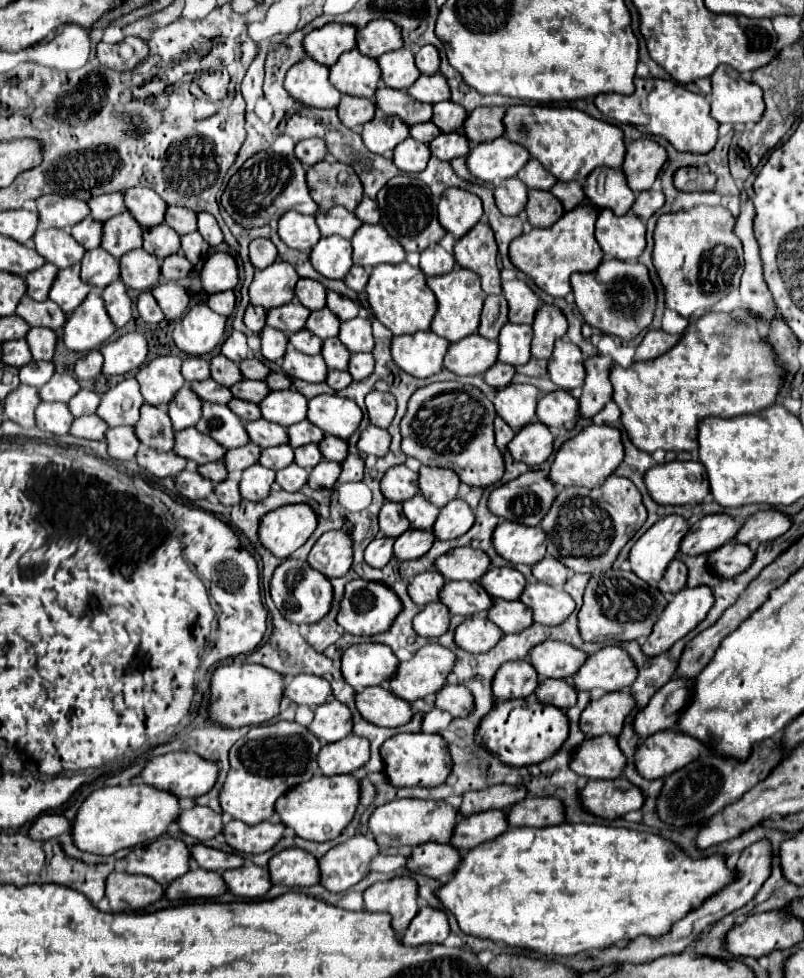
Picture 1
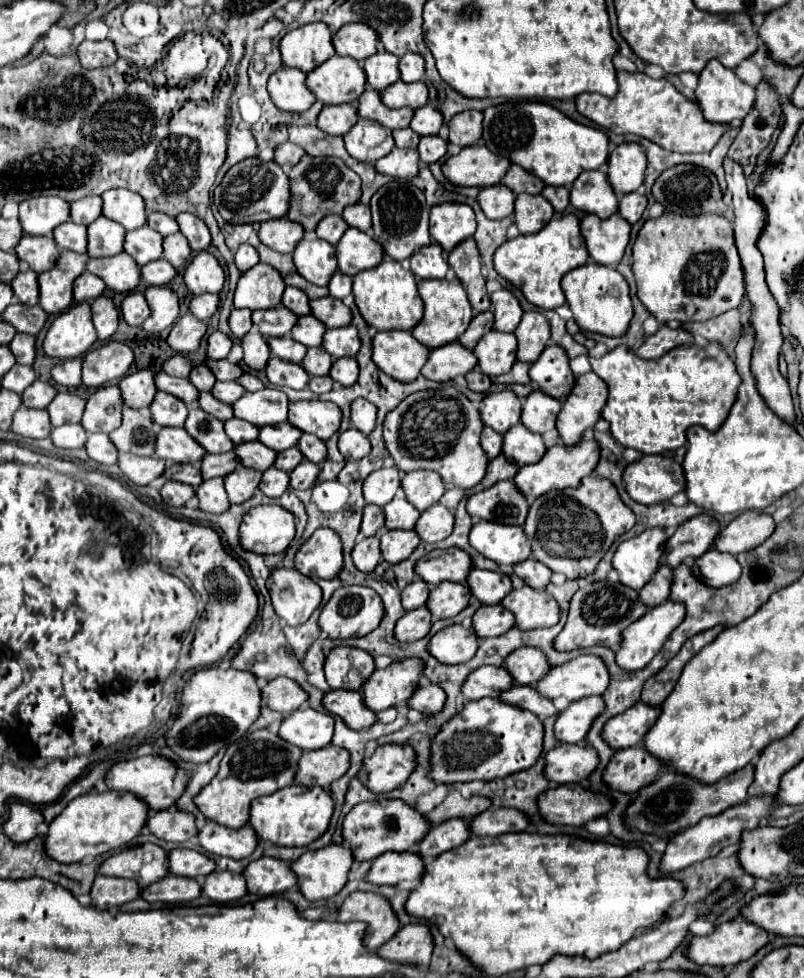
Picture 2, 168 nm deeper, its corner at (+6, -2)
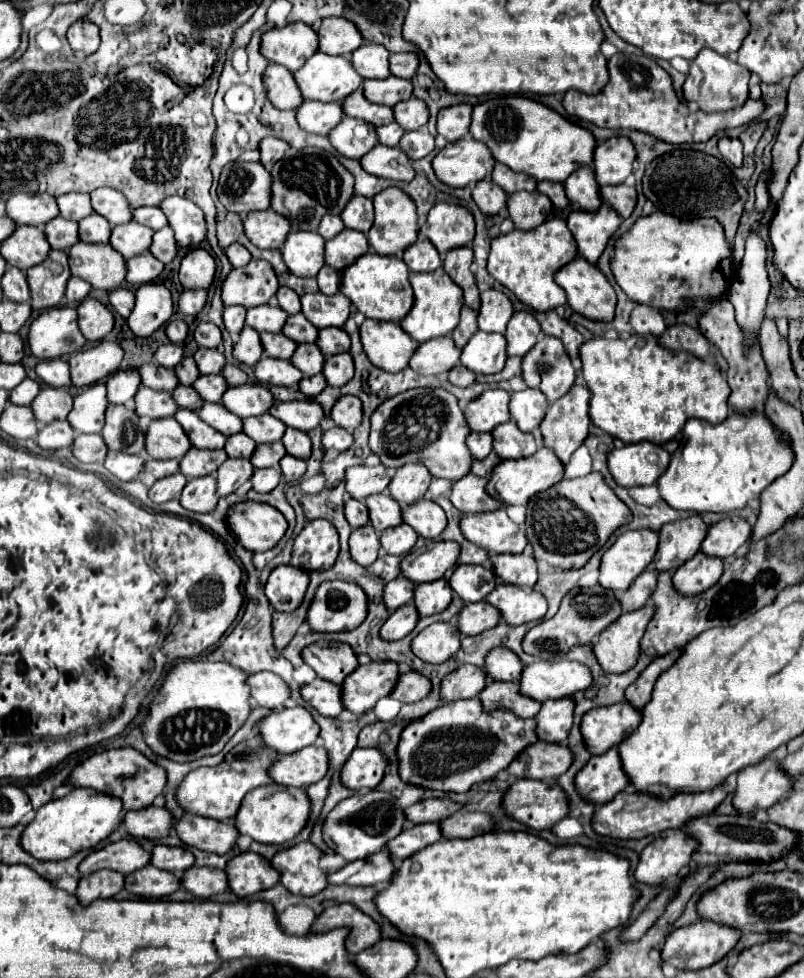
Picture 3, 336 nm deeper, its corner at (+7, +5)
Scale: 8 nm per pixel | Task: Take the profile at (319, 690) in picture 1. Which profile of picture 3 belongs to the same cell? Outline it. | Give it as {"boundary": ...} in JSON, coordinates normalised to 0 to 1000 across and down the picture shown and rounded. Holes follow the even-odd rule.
{"boundary":[[[316,688],[306,696],[311,702],[313,715],[323,723],[346,725],[351,719],[361,715],[358,700],[353,700],[353,696],[348,696],[348,692],[343,692],[341,688]]]}

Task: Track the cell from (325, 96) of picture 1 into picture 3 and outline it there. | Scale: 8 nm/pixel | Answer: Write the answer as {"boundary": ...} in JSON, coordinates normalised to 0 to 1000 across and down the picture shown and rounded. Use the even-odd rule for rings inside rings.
{"boundary":[[[333,66],[326,81],[331,87],[331,97],[343,111],[371,111],[376,107],[378,101],[373,99],[373,91],[358,71],[348,71],[348,66]]]}

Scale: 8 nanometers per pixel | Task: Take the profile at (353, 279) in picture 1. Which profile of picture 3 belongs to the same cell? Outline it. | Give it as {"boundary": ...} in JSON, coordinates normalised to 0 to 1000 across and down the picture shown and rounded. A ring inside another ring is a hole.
{"boundary":[[[403,271],[396,281],[393,281],[393,287],[396,287],[396,296],[403,300],[403,302],[413,302],[420,298],[423,293],[423,281],[415,277],[415,275],[408,275],[408,271]]]}

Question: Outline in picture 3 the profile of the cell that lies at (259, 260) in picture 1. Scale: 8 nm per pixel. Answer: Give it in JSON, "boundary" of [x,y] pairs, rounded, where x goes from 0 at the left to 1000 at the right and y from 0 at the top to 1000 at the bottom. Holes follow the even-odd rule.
{"boundary":[[[294,248],[281,255],[281,263],[289,269],[289,273],[303,273],[313,265],[311,259],[301,251],[294,251]]]}

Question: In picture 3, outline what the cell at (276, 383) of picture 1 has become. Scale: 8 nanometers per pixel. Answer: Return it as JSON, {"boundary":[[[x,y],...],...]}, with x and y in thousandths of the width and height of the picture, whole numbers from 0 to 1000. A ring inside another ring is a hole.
{"boundary":[[[281,373],[276,377],[276,385],[284,390],[284,394],[301,394],[301,392],[308,390],[306,381],[299,375],[291,375],[291,373]]]}

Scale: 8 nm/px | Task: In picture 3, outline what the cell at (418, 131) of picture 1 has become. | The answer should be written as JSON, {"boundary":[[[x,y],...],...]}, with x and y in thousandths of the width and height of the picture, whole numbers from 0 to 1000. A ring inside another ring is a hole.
{"boundary":[[[485,126],[485,128],[478,128],[473,132],[468,132],[468,138],[470,138],[470,144],[475,148],[483,148],[483,150],[493,150],[498,140],[502,138],[502,132],[498,132],[498,128],[493,126]]]}

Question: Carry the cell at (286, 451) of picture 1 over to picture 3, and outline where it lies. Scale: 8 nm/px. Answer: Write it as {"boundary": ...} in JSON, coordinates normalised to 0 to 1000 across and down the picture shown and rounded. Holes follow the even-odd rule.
{"boundary":[[[294,443],[294,445],[289,445],[289,447],[281,449],[279,461],[284,463],[284,467],[306,467],[308,469],[313,465],[316,457],[318,457],[318,453],[308,445]]]}

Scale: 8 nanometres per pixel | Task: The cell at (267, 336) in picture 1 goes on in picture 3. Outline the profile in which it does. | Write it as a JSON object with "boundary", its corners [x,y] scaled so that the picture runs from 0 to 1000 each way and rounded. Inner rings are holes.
{"boundary":[[[303,332],[296,351],[291,351],[291,365],[303,371],[303,373],[318,373],[326,365],[326,353],[323,353],[323,345],[316,336],[308,336],[308,332]]]}

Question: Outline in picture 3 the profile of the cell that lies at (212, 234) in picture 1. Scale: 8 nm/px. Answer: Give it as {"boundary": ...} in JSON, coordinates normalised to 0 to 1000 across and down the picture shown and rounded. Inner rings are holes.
{"boundary":[[[206,201],[199,208],[209,230],[216,234],[219,251],[226,255],[246,253],[256,242],[256,226],[251,214],[229,201]]]}

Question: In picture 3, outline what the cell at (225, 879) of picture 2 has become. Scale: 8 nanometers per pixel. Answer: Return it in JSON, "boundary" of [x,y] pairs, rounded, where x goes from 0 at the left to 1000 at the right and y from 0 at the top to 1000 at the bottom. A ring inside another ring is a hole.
{"boundary":[[[234,887],[224,899],[226,909],[246,919],[259,919],[264,915],[279,913],[284,909],[279,891],[266,887]]]}

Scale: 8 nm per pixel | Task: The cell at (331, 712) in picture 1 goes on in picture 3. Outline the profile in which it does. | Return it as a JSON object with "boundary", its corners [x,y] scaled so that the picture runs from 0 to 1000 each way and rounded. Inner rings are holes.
{"boundary":[[[356,723],[328,733],[316,741],[316,747],[326,754],[331,766],[343,768],[346,772],[358,772],[391,762],[398,745],[393,745],[393,737],[388,737],[388,731],[378,723]]]}

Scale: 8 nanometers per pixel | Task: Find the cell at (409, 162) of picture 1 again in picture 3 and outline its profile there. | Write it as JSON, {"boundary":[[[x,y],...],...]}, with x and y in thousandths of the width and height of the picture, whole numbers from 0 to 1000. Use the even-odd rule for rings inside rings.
{"boundary":[[[465,148],[450,163],[448,169],[455,177],[488,185],[512,185],[515,173],[507,167],[507,161],[495,150]]]}

